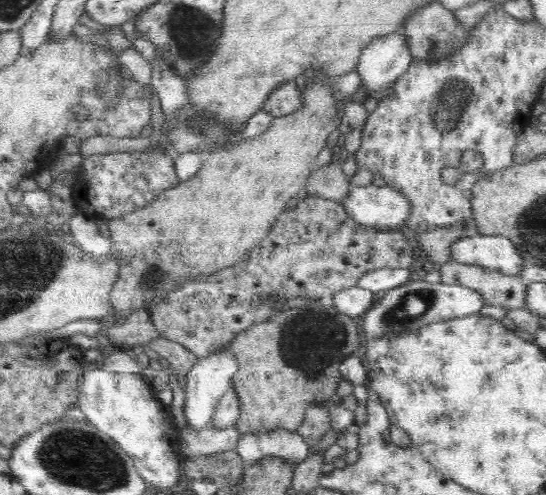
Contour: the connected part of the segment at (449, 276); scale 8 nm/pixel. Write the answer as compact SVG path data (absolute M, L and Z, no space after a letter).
M449 259L441 265L444 284L462 285L482 294L486 306L526 308L527 285L520 276L502 274L478 265L467 265Z

